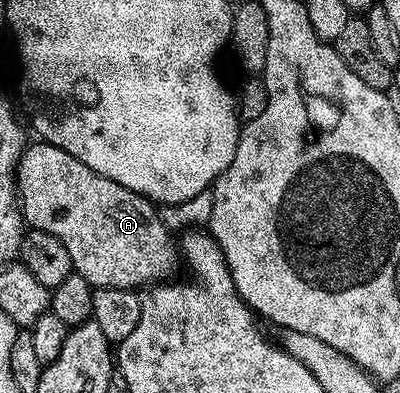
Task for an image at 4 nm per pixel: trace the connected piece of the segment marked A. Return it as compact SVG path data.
M36 140L25 145L24 155L16 166L16 192L22 207L22 217L31 229L50 232L66 244L70 252L73 271L81 274L94 288L122 288L136 290L144 288L153 280L168 280L173 277L178 266L178 246L174 234L164 227L155 205L147 198L136 194L130 188L86 168L82 160L74 160L70 152L54 148L54 144Z

